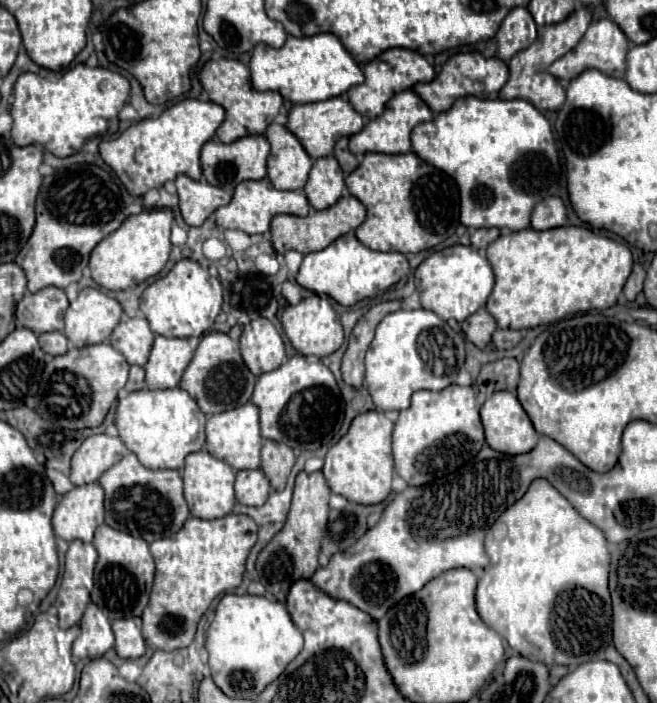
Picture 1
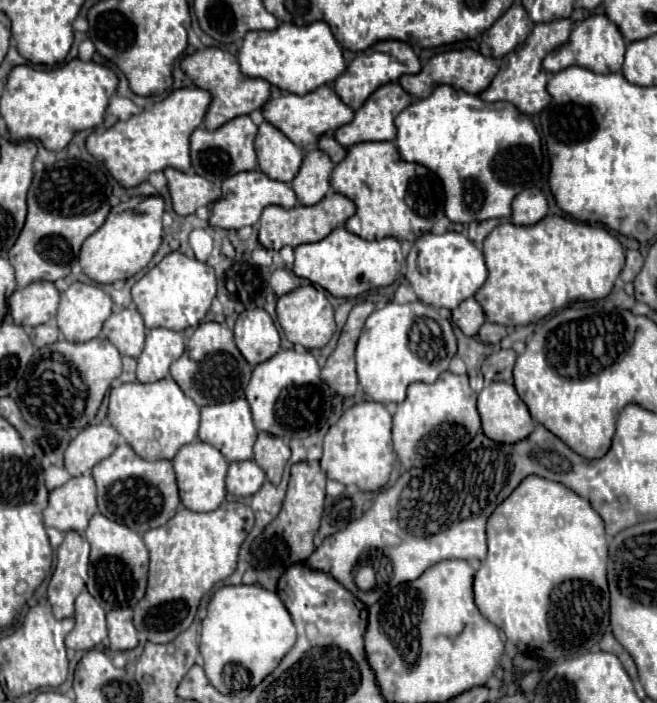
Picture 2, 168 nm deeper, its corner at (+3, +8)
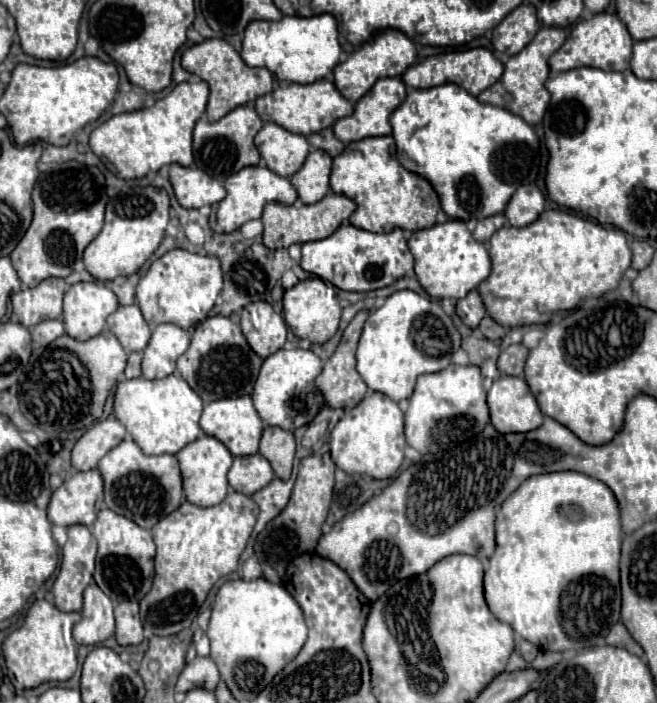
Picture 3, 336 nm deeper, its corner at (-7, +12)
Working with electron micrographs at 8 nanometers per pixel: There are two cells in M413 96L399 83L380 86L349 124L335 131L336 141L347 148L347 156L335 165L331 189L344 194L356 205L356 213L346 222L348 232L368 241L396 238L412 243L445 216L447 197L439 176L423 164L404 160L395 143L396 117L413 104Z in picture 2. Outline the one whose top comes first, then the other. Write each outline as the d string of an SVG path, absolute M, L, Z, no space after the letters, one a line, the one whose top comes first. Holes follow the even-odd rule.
M393 82L380 86L363 106L358 111L355 111L355 116L349 124L340 126L335 131L336 141L339 142L344 148L351 148L360 142L385 142L395 141L396 138L396 117L413 104L413 96L408 94L399 83Z
M395 141L360 142L351 146L347 149L346 158L335 165L331 189L344 194L356 205L356 213L345 224L346 230L368 241L391 237L402 243L406 243L405 240L412 243L420 236L433 231L432 226L445 216L447 197L439 176L423 164L404 160Z

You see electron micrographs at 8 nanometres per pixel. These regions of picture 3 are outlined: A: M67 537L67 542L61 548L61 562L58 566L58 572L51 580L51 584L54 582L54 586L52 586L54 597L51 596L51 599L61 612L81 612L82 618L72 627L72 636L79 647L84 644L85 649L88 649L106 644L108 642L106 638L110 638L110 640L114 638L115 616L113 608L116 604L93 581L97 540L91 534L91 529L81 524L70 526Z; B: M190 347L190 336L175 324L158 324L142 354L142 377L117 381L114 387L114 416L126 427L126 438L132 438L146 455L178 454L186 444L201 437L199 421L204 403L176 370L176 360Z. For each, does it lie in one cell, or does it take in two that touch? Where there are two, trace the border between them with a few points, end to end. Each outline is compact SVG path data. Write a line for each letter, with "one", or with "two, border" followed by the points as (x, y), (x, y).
A: two, border (93, 582), (83, 590), (81, 611)
B: two, border (175, 369), (172, 373), (163, 377), (151, 379), (142, 377)

